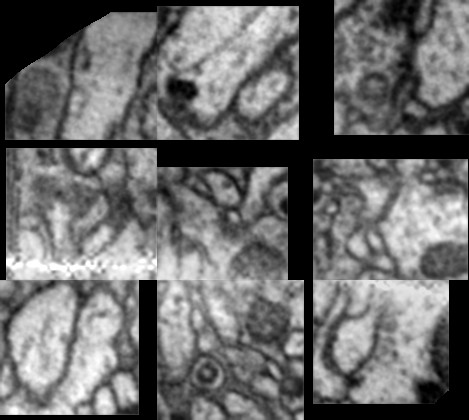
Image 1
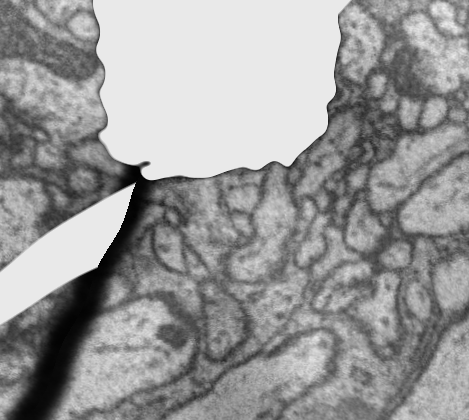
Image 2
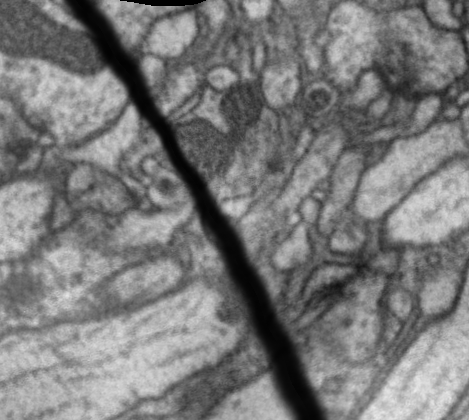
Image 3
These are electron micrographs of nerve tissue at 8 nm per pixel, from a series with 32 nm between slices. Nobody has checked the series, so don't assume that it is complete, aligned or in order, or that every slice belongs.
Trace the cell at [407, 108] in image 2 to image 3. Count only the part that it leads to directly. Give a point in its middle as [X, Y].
[406, 105]

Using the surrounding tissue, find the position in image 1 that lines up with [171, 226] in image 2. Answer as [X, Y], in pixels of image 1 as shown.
[230, 206]

